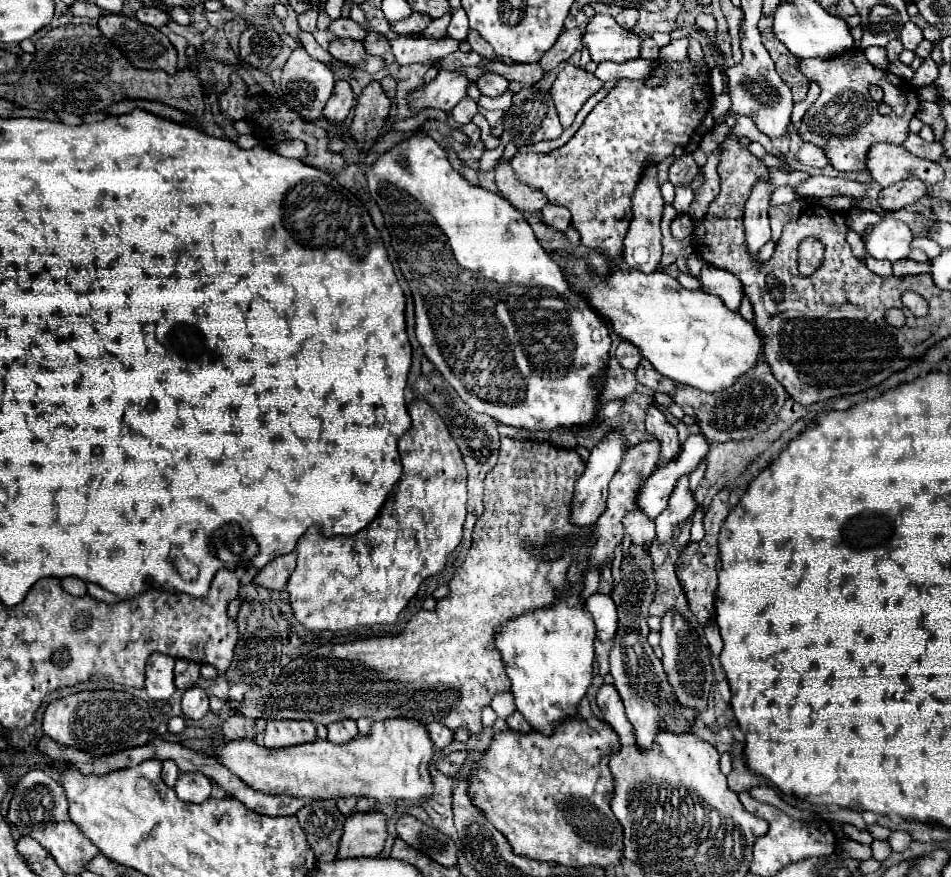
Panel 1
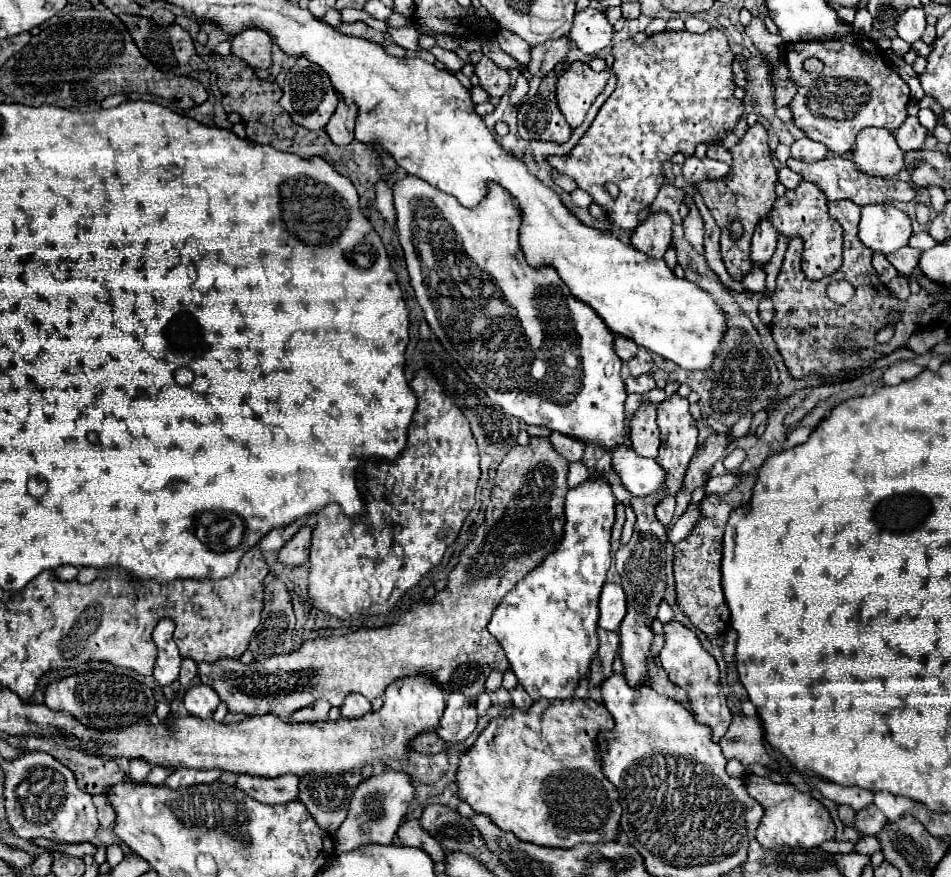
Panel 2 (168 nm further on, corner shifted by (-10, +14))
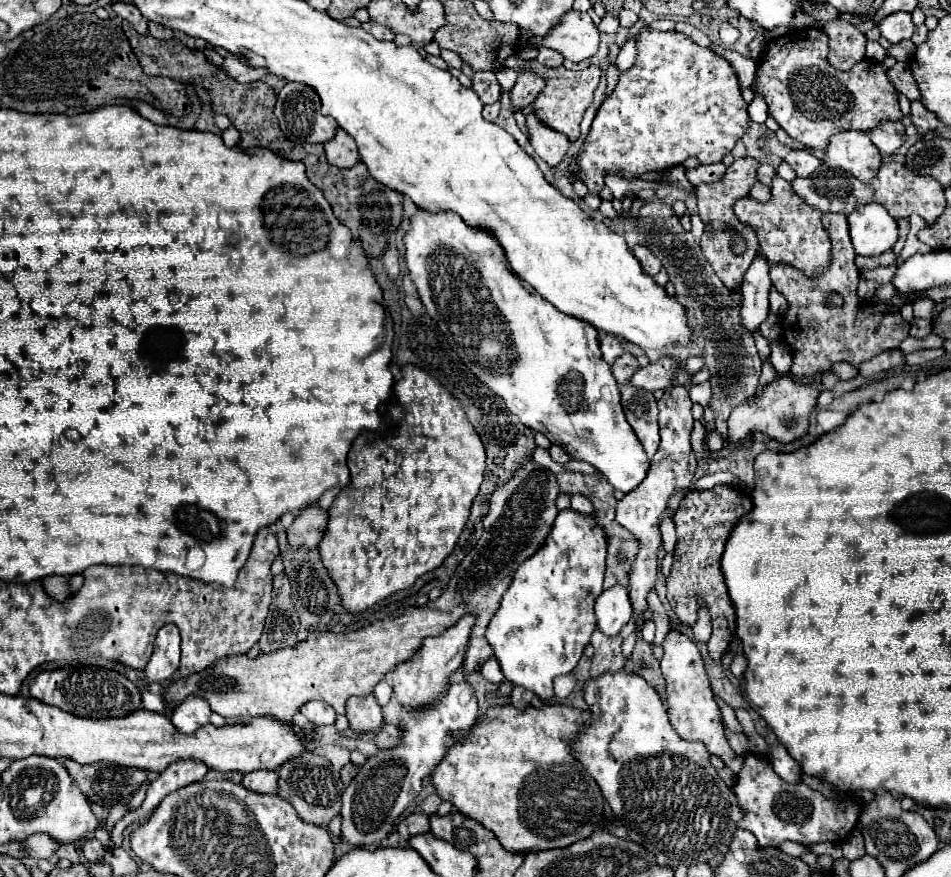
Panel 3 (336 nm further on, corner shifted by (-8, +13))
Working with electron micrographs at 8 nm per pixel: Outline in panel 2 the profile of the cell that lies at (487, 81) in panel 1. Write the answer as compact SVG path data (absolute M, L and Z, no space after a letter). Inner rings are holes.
M481 58L475 66L475 74L479 78L479 86L493 98L501 98L509 90L509 72L495 66L489 58Z

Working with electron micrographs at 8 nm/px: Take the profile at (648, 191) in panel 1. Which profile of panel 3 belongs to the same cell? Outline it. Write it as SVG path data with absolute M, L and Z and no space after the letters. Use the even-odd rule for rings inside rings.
M637 245L637 247L633 249L633 255L637 257L637 261L639 261L641 267L645 269L645 273L649 273L649 275L653 275L653 277L659 273L659 269L661 269L661 261L651 253L649 247L645 247L645 245Z

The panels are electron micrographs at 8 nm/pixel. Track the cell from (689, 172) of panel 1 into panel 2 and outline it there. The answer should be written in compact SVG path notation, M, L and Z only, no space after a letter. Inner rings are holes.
M691 156L683 164L683 176L689 184L697 184L701 180L715 180L729 174L729 166L725 162L717 162L711 158L699 160L697 156Z

